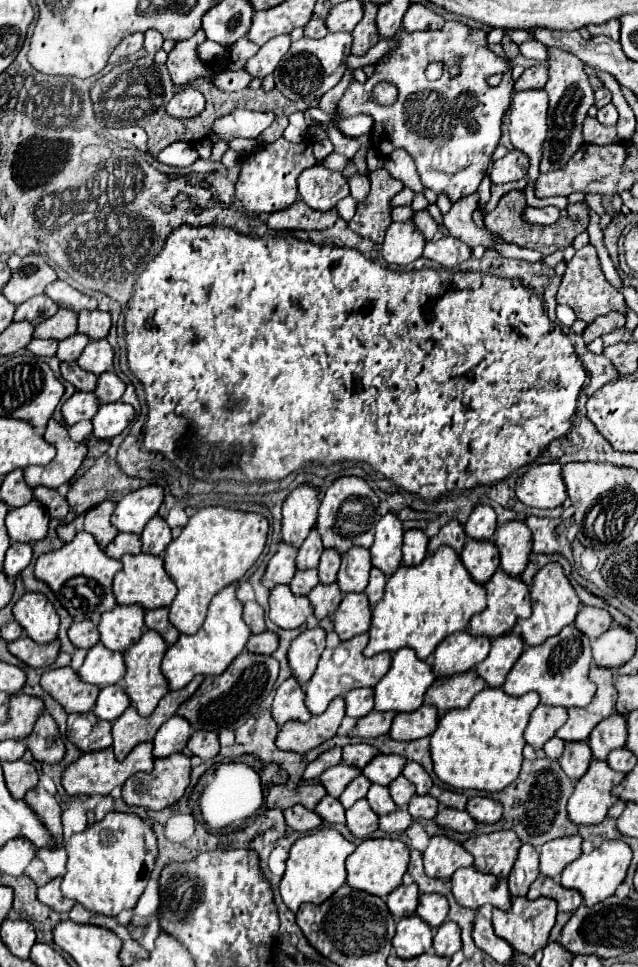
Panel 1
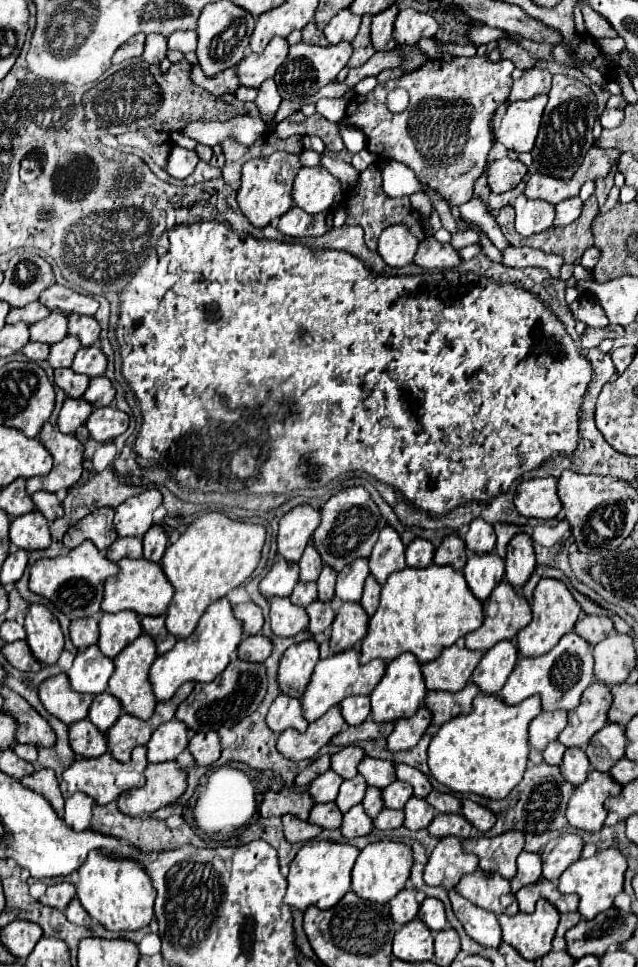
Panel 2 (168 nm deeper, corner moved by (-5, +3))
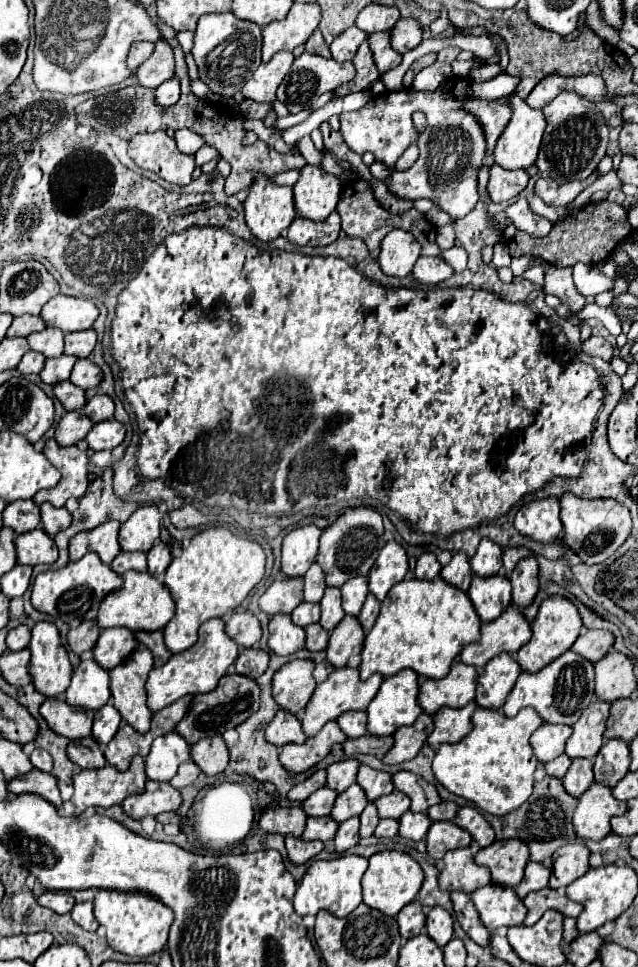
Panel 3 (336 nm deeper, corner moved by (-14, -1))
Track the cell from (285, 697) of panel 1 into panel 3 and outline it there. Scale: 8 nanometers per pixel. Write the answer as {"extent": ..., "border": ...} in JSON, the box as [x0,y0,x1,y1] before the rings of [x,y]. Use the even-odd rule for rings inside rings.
{"extent":[266,709,308,747],"border":[[[280,709],[276,717],[270,721],[270,725],[266,727],[266,739],[282,747],[286,743],[304,743],[308,737],[302,731],[300,719],[294,713]]]}

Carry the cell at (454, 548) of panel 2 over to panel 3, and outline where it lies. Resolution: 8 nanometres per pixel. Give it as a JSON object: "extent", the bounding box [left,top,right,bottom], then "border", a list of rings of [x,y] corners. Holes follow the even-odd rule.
{"extent":[440,553,472,591],"border":[[[454,553],[452,561],[442,567],[440,577],[448,581],[450,585],[456,585],[462,591],[468,591],[472,573],[470,573],[470,559],[466,557],[466,553]]]}

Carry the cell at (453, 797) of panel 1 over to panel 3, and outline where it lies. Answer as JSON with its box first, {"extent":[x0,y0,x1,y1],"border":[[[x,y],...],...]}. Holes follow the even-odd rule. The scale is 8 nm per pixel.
{"extent":[428,801,458,821],"border":[[[442,801],[428,809],[432,821],[454,821],[456,813],[458,813],[458,805],[454,801]]]}

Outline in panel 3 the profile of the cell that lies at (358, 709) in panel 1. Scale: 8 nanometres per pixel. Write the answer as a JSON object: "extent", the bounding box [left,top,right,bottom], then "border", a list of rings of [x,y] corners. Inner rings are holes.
{"extent":[336,711,366,737],"border":[[[346,711],[336,721],[348,737],[366,735],[366,711]]]}

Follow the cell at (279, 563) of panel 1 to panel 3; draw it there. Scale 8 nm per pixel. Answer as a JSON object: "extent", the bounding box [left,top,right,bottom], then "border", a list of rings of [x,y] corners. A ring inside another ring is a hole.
{"extent":[260,573,302,615],"border":[[[280,573],[260,597],[260,609],[270,615],[292,613],[302,599],[302,577],[286,577]]]}

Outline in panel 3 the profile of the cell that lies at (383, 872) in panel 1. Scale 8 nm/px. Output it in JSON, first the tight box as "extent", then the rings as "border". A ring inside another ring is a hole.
{"extent":[362,851,424,915],"border":[[[380,851],[370,857],[370,865],[362,877],[362,889],[364,889],[364,903],[372,909],[382,911],[384,915],[396,915],[404,905],[414,901],[420,885],[424,881],[424,873],[420,865],[402,851]]]}

